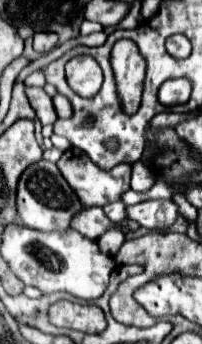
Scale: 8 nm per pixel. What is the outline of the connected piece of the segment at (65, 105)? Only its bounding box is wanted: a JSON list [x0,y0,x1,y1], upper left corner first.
[53,92,71,118]

